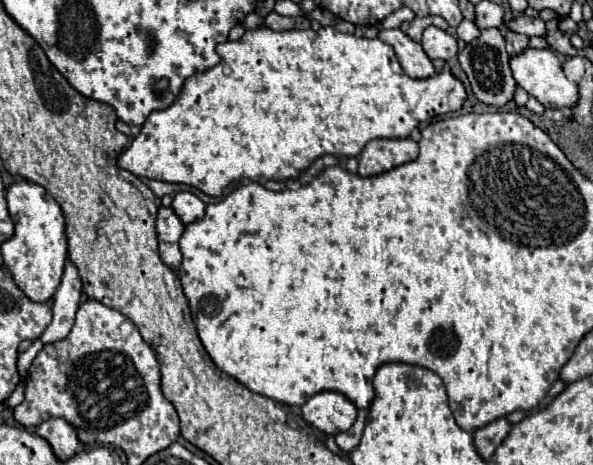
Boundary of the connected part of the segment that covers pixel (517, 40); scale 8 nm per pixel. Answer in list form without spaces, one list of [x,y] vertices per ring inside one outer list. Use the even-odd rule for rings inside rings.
[[[505,31],[505,41],[507,41],[507,53],[511,57],[523,53],[529,45],[529,39],[525,35],[519,35],[519,33],[513,33],[513,31]]]

